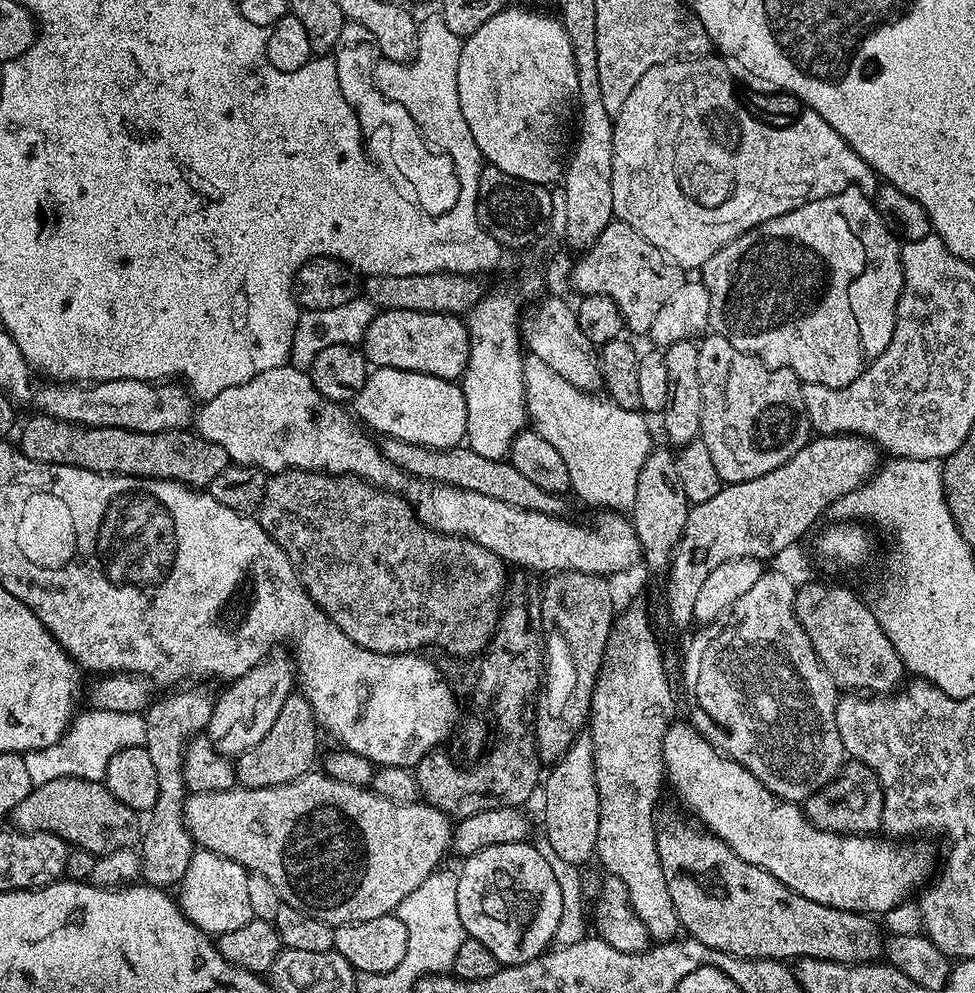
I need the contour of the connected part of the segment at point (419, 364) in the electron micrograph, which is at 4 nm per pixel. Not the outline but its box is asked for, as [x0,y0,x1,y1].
[362,310,471,381]

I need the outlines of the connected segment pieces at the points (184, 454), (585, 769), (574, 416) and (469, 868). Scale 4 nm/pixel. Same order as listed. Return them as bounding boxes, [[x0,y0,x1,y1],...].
[[18,414,230,490],[542,734,600,866],[523,355,654,510],[458,843,562,966]]

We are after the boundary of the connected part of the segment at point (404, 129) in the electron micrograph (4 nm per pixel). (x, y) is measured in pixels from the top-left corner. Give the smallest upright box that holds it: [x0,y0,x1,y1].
[330,21,460,217]

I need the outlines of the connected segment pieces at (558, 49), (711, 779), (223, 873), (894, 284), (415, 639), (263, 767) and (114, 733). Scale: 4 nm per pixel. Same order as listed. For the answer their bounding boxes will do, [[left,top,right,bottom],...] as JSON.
[[458,6,578,186],[664,723,937,914],[178,850,254,937],[702,188,904,388],[258,468,510,658],[234,694,318,788],[23,708,146,786]]

